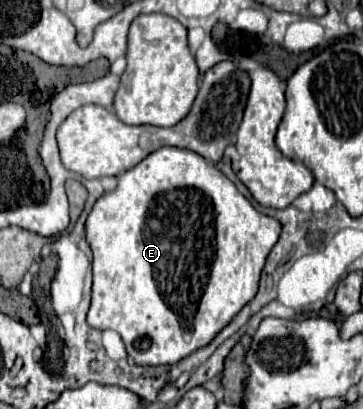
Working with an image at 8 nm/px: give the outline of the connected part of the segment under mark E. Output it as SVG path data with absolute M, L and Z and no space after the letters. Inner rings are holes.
M171 146L159 148L159 150L151 152L147 158L143 158L131 170L119 174L117 188L103 194L101 198L97 198L93 210L87 216L85 234L87 234L89 248L93 252L93 298L91 298L91 308L87 312L87 324L97 330L119 332L123 338L123 344L127 348L127 354L139 366L175 364L181 358L193 354L195 350L207 346L219 334L219 330L223 330L223 326L227 326L235 318L235 314L239 314L239 310L247 302L251 302L251 298L257 294L265 260L267 260L271 248L275 246L275 242L279 240L279 232L281 232L281 224L275 218L257 212L253 208L253 204L235 188L235 184L215 164L207 162L203 156L199 156L197 152L191 152L191 150L171 148Z

